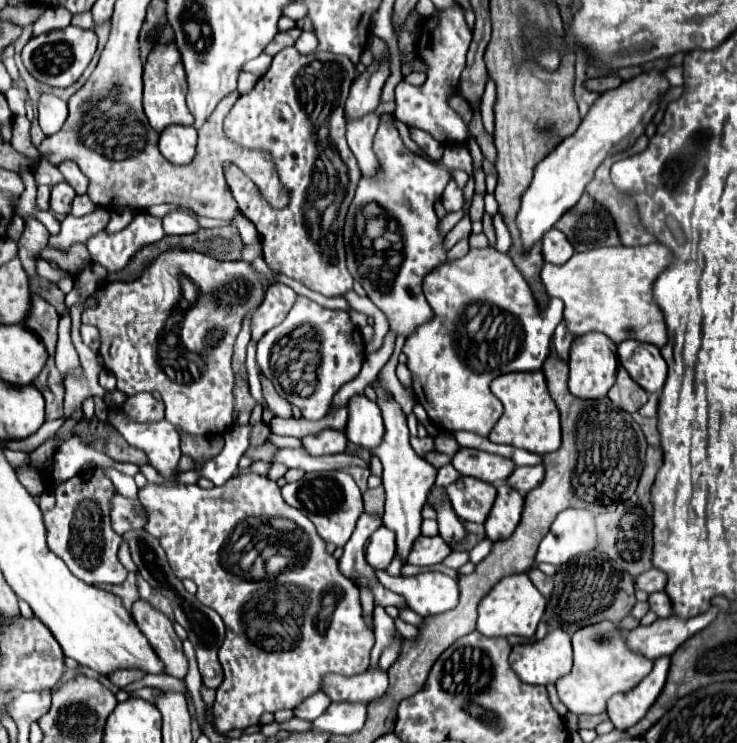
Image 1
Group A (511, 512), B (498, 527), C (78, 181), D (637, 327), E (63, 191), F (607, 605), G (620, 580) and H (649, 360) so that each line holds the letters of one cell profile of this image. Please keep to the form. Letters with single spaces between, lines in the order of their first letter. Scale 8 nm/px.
A B
C
D
E
F G
H

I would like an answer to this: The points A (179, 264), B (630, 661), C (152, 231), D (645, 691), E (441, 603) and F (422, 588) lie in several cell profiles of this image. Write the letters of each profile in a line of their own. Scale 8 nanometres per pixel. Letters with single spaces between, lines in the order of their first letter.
A
B
C
D
E F

